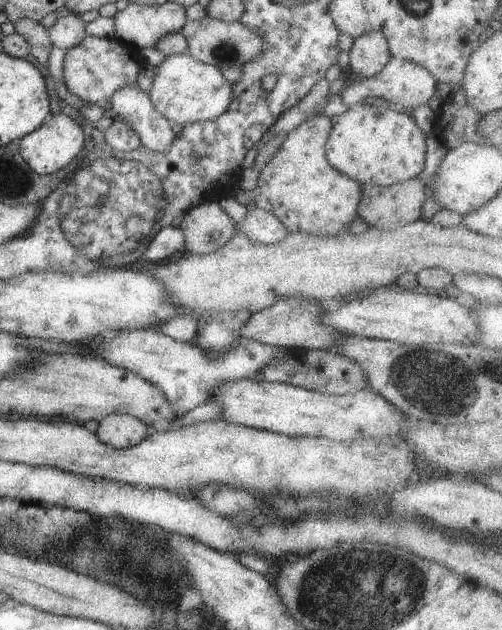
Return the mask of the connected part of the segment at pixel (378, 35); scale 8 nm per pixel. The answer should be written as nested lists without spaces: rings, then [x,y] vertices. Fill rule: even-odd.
[[[382,30],[364,32],[362,36],[354,39],[349,55],[352,72],[361,78],[378,74],[392,56]]]

